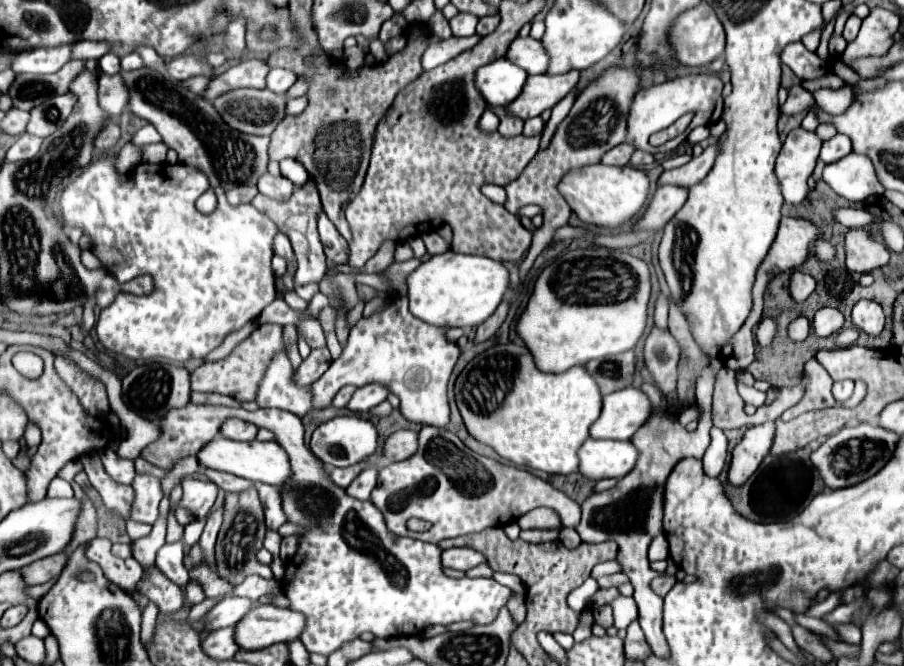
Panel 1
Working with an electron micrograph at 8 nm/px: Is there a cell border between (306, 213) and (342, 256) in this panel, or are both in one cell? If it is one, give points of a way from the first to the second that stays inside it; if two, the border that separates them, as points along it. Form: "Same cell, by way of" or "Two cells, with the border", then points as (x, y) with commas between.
Two cells, with the border (322, 210), (317, 215), (317, 229), (323, 246), (324, 254), (326, 255), (327, 261), (329, 263)

